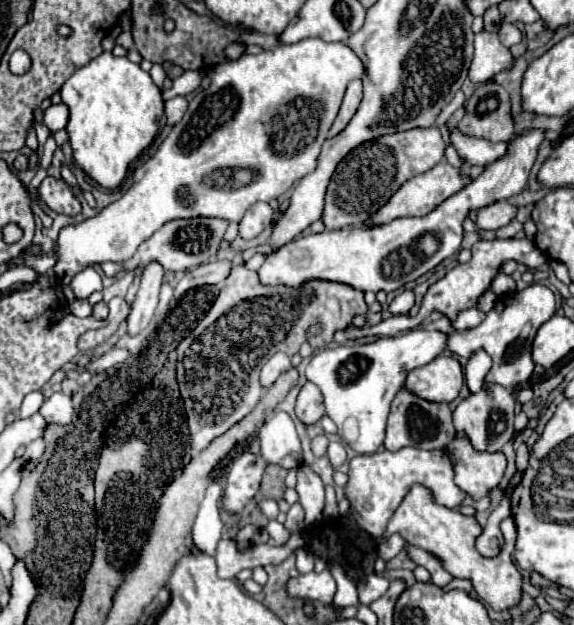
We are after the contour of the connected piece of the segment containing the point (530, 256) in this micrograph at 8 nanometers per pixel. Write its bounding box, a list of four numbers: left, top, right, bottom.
[417,239,547,321]

